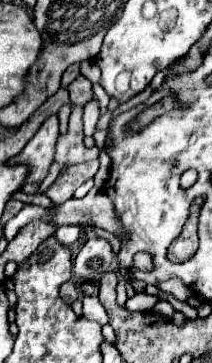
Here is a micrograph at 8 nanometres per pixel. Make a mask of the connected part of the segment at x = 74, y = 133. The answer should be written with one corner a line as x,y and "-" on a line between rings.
73,107
71,119
69,119
69,129
67,129
67,133
63,133
57,139
57,143
55,143
55,161
53,161
53,165
49,169
49,175
40,184
39,189
35,193
36,195
42,195
45,189
53,184
53,181
59,177
59,171
65,165
75,165
75,163
99,157
99,149
97,147
87,149
83,145
83,137
85,135
83,135
81,115
83,115
83,107

